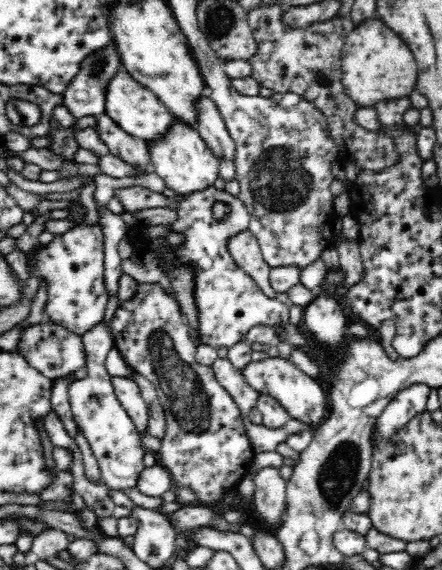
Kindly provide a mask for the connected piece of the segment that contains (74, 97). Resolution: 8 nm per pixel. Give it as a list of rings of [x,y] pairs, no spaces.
[[[114,40],[98,52],[84,57],[80,72],[63,93],[63,104],[77,119],[105,113],[108,83],[122,70],[122,61]]]

